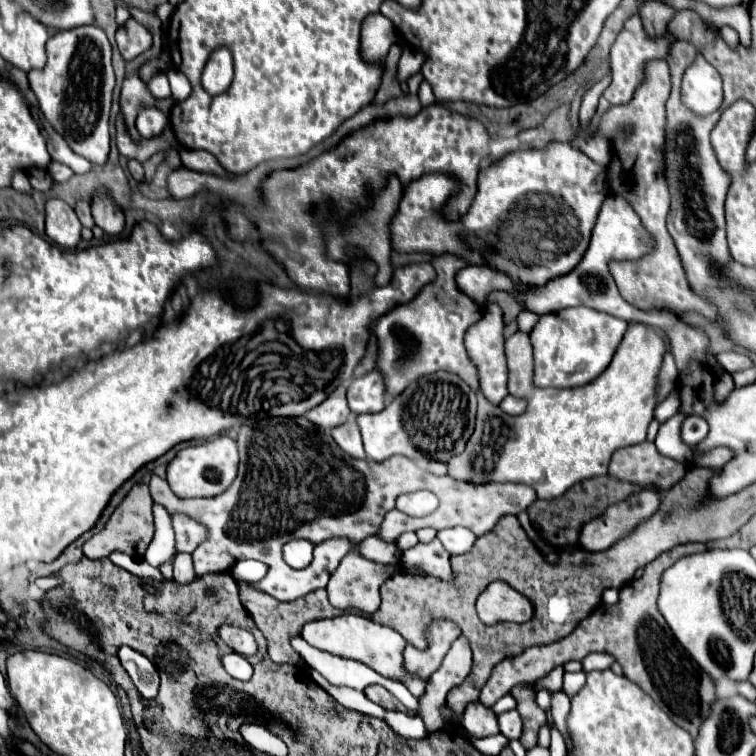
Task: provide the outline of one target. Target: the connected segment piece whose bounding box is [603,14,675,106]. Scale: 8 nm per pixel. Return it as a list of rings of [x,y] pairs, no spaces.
[[[631,16],[623,30],[617,34],[613,46],[611,46],[611,84],[607,86],[607,90],[603,92],[603,96],[609,100],[609,104],[613,106],[619,106],[619,104],[627,104],[631,98],[633,98],[633,92],[635,88],[639,86],[641,82],[641,70],[643,70],[643,64],[647,60],[653,60],[653,58],[665,58],[667,50],[669,50],[669,44],[673,42],[675,38],[671,38],[671,34],[665,34],[663,38],[659,40],[651,40],[647,38],[641,22],[639,22],[639,16]]]

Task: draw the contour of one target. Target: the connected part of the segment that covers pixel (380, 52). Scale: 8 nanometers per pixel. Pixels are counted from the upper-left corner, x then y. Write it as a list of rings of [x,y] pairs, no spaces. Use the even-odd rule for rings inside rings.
[[[375,12],[363,20],[361,26],[361,56],[367,64],[383,62],[389,46],[397,42],[397,30],[383,14]]]

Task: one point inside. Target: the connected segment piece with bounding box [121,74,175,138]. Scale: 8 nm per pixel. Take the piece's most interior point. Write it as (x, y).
(135, 95)

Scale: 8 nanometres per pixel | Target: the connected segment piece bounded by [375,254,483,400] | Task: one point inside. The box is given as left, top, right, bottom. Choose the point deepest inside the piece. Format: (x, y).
(419, 338)

